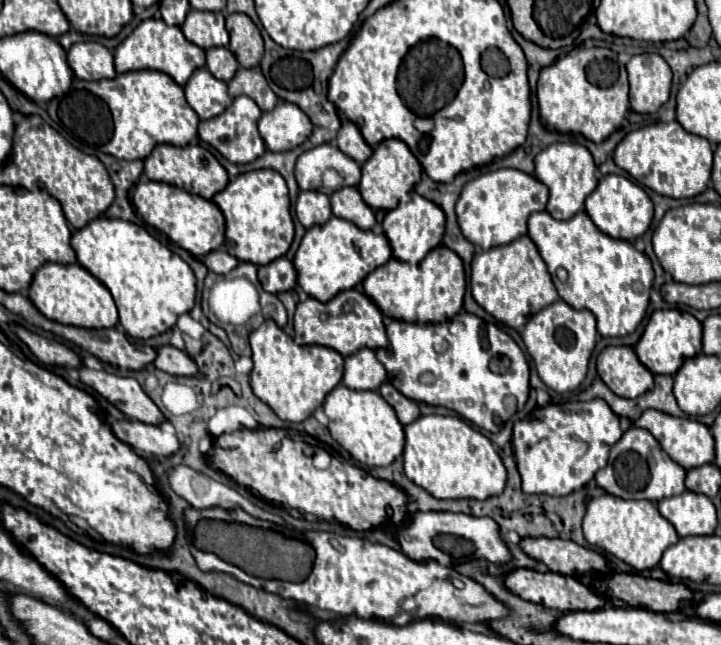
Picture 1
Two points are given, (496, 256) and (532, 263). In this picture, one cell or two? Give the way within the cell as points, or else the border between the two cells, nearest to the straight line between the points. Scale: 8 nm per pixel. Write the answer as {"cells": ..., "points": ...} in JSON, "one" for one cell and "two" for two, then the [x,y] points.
{"cells":"one","points":[[502,250]]}

